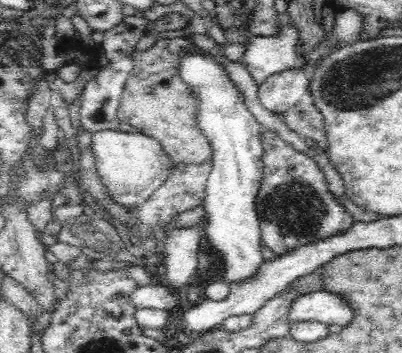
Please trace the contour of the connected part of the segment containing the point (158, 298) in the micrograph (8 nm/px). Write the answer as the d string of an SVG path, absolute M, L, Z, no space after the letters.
M164 285L137 286L136 289L130 292L130 295L128 298L131 299L137 310L142 308L156 308L172 313L179 309L181 302Z

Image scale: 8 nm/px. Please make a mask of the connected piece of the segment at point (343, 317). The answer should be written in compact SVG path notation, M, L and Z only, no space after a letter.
M328 291L309 292L298 296L287 313L287 322L318 322L328 326L346 326L353 313L338 295Z

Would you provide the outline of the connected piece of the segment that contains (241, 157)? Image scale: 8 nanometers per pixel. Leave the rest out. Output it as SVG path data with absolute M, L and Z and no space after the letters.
M190 42L190 45L192 47L189 48L189 50L182 50L180 52L180 58L176 60L176 74L178 77L180 77L180 80L184 81L185 88L188 88L188 92L190 92L190 95L192 95L193 98L193 114L192 114L192 122L194 124L194 127L196 127L196 132L202 133L206 139L208 139L208 144L210 147L212 147L212 156L211 160L213 161L213 165L210 171L210 174L207 178L207 185L205 188L206 196L205 196L205 203L203 204L207 224L205 227L205 245L210 250L210 252L218 253L220 255L222 265L222 281L225 281L226 283L232 283L232 282L239 282L240 280L252 277L256 272L257 269L262 265L262 262L264 260L261 252L261 230L260 230L260 219L259 214L256 208L256 197L259 193L262 179L264 178L263 175L263 150L262 145L260 142L260 132L262 130L262 126L252 113L250 113L250 110L246 107L246 104L244 103L244 97L242 96L242 93L240 93L240 90L238 89L238 86L232 82L230 79L230 76L228 76L228 72L224 70L224 66L216 60L216 58L213 58L210 56L210 54L207 54L203 51L203 48L196 47L192 42Z

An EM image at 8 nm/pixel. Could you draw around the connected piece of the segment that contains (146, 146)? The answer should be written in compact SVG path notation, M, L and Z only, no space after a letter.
M114 129L91 133L91 151L95 167L108 197L120 206L128 208L148 200L156 188L160 188L168 176L169 154L155 138L141 132L122 132Z

